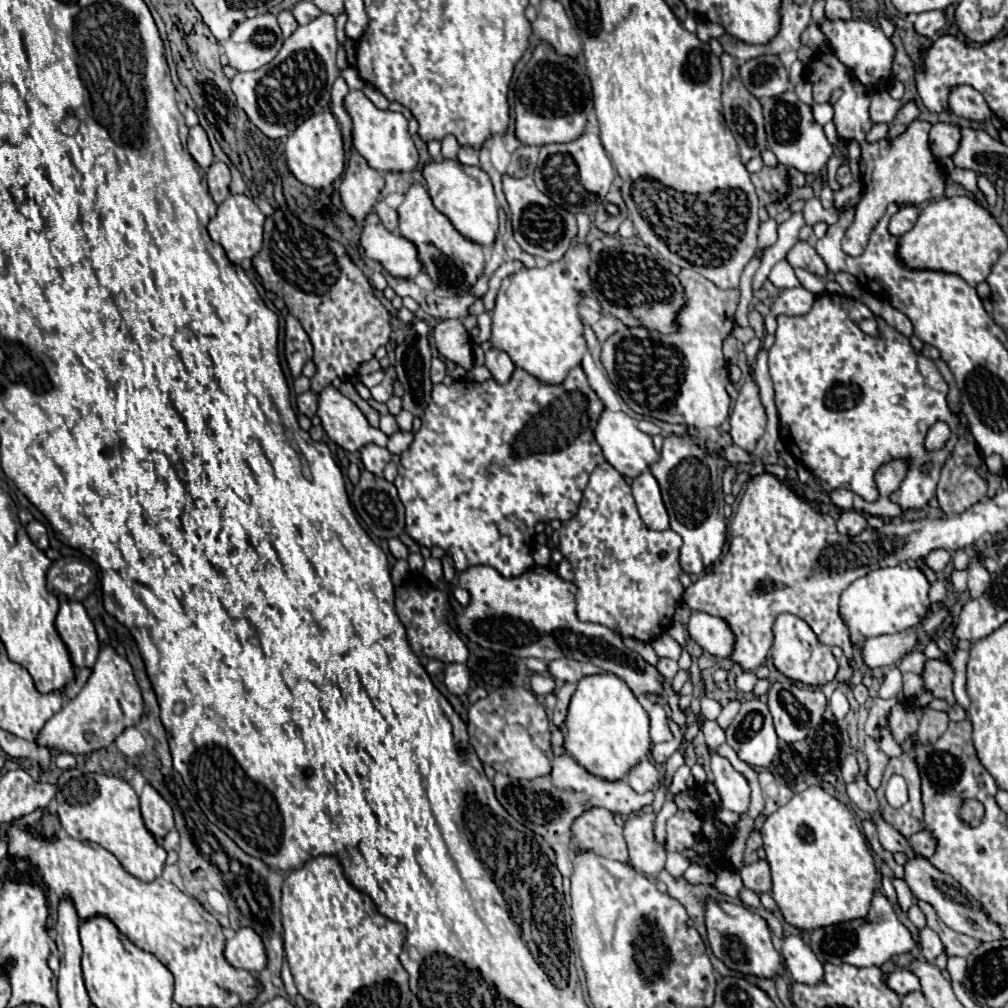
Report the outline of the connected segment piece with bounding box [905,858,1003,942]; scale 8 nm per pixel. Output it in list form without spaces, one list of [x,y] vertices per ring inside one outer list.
[[[913,858],[905,864],[905,882],[911,888],[911,892],[929,902],[937,916],[955,932],[983,940],[983,942],[991,942],[991,940],[1003,940],[1003,930],[999,924],[995,924],[987,912],[983,912],[983,908],[979,908],[979,902],[957,882],[953,880],[949,874],[939,872],[927,858]]]

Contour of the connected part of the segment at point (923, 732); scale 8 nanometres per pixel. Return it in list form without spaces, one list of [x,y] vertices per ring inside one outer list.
[[[925,708],[925,714],[921,718],[915,740],[919,740],[919,742],[935,742],[947,730],[947,724],[949,724],[949,718],[947,718],[945,712],[935,712],[931,708]]]

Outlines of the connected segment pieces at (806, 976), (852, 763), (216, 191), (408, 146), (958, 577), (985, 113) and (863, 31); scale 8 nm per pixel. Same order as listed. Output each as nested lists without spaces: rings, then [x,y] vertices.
[[[787,936],[783,940],[781,952],[785,958],[785,966],[795,982],[815,986],[819,984],[819,980],[823,980],[823,964],[799,936]]]
[[[845,756],[843,764],[841,764],[841,772],[843,772],[845,782],[851,782],[851,780],[855,780],[855,776],[859,776],[859,766],[857,766],[855,756]]]
[[[215,160],[207,170],[207,182],[209,182],[209,194],[215,200],[215,204],[221,204],[229,196],[229,182],[231,172],[227,164]]]
[[[349,90],[343,104],[353,120],[353,146],[367,160],[367,164],[371,164],[371,168],[381,172],[413,172],[417,168],[417,150],[407,132],[407,118],[403,114],[379,110],[361,90]]]
[[[967,568],[965,570],[953,570],[947,578],[947,584],[953,592],[965,592],[965,588],[967,588]]]
[[[971,86],[953,88],[949,96],[949,108],[955,116],[967,118],[973,122],[985,122],[985,120],[991,120],[993,116],[985,98]]]
[[[825,18],[823,24],[819,24],[819,28],[827,36],[833,54],[857,76],[859,82],[875,88],[881,82],[887,82],[891,78],[891,64],[893,64],[895,48],[891,44],[891,40],[877,26],[873,26],[871,22],[853,20],[853,18],[851,20]]]

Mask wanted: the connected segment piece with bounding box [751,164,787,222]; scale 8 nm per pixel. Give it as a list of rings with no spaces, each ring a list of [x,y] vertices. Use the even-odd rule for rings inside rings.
[[[777,164],[777,166],[763,166],[759,172],[751,174],[751,180],[755,184],[757,196],[759,196],[759,220],[765,222],[769,218],[767,214],[767,204],[779,202],[787,194],[787,166]]]

